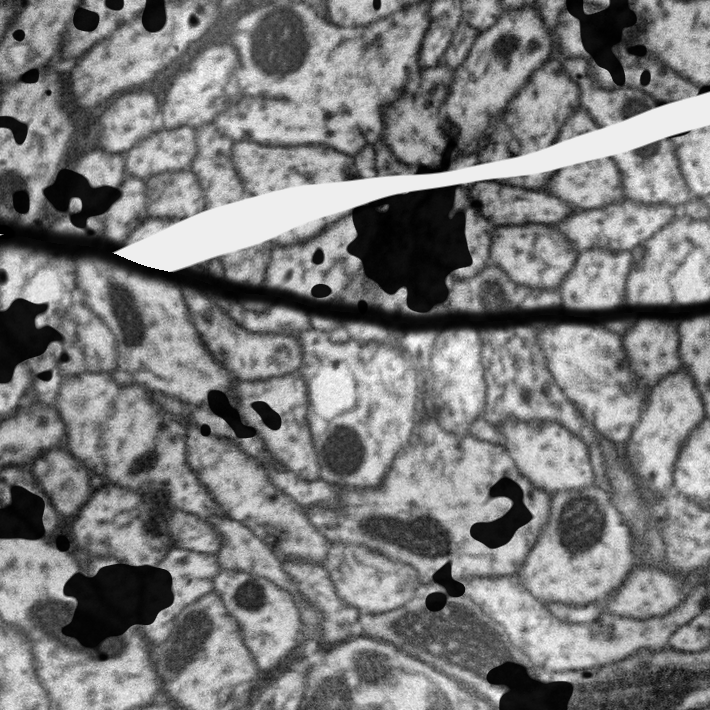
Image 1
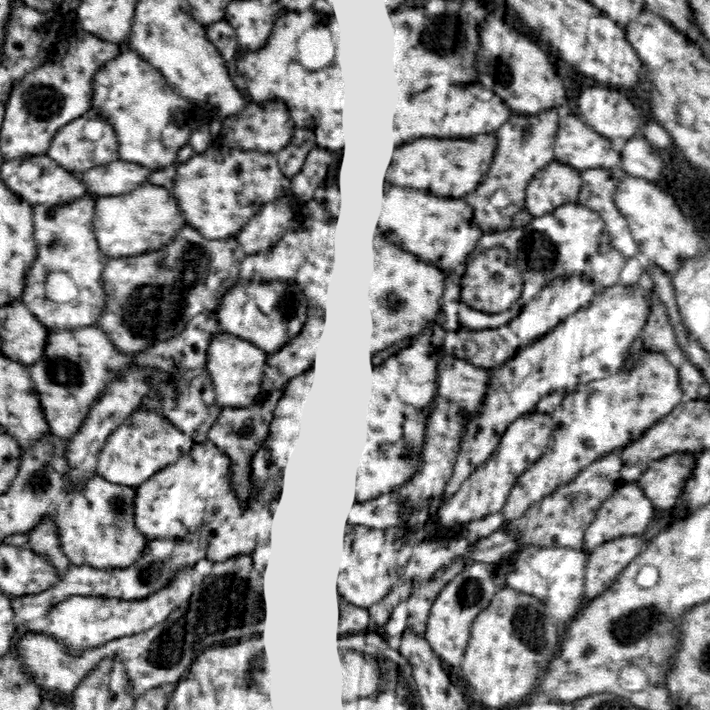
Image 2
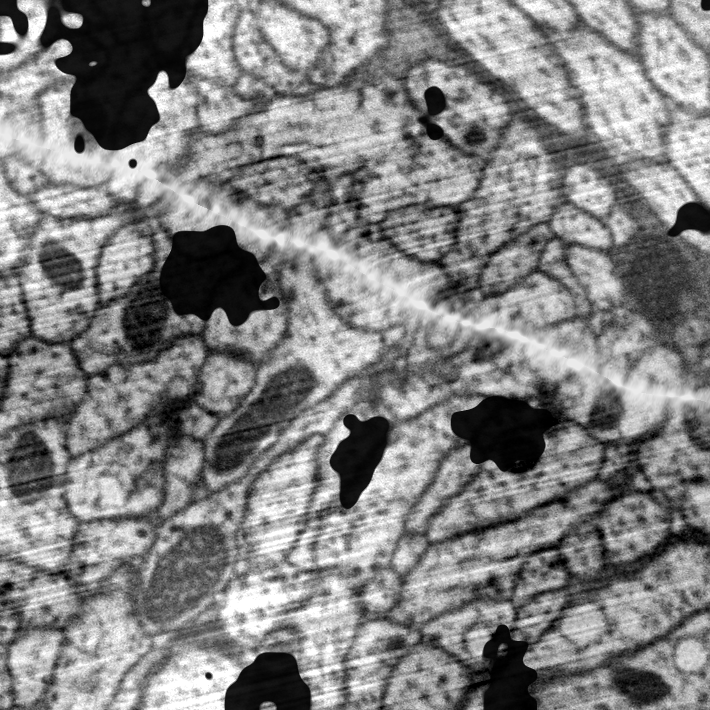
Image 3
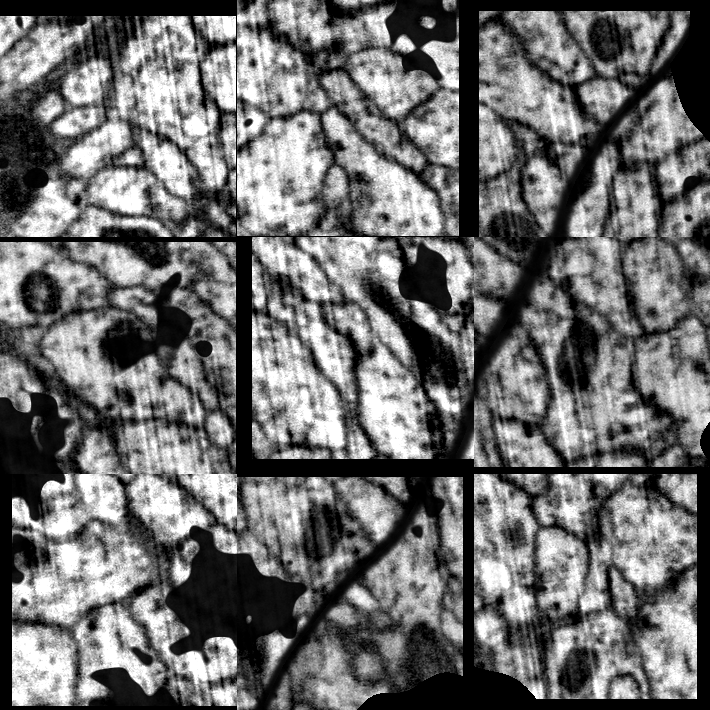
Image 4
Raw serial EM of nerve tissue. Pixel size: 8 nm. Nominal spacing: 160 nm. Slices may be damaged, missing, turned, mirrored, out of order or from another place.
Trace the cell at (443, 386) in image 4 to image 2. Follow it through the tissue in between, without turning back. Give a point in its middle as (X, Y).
(391, 294)

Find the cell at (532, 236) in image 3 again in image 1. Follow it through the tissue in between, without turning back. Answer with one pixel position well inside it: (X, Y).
(180, 195)

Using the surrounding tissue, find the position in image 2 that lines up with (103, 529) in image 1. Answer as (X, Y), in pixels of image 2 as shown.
(633, 520)

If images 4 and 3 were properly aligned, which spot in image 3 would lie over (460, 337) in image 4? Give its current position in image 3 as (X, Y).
(207, 430)

